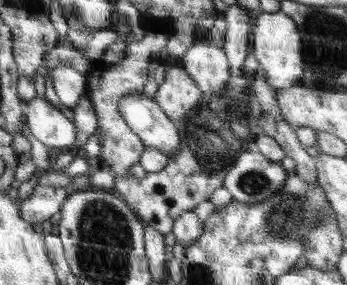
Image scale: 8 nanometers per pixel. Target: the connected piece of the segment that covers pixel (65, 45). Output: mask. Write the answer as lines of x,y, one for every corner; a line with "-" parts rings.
60,35
57,46
50,49
45,54
45,61
43,65
39,67
39,71
34,75
34,84
36,87
36,95
45,98
45,78
49,76
57,67
71,67
77,69
83,75
89,74
91,67
93,67
93,61
86,59
84,55
81,55
67,35

